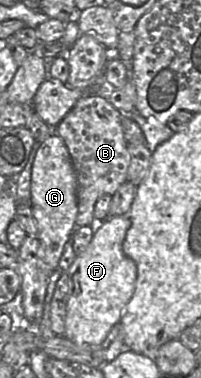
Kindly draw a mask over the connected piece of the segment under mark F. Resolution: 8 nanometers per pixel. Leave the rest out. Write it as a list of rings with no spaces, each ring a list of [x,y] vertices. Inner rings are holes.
[[[127,214],[93,221],[93,237],[86,250],[68,269],[69,299],[64,336],[77,345],[101,346],[112,327],[119,323],[137,279],[136,263],[123,251],[131,220]]]

